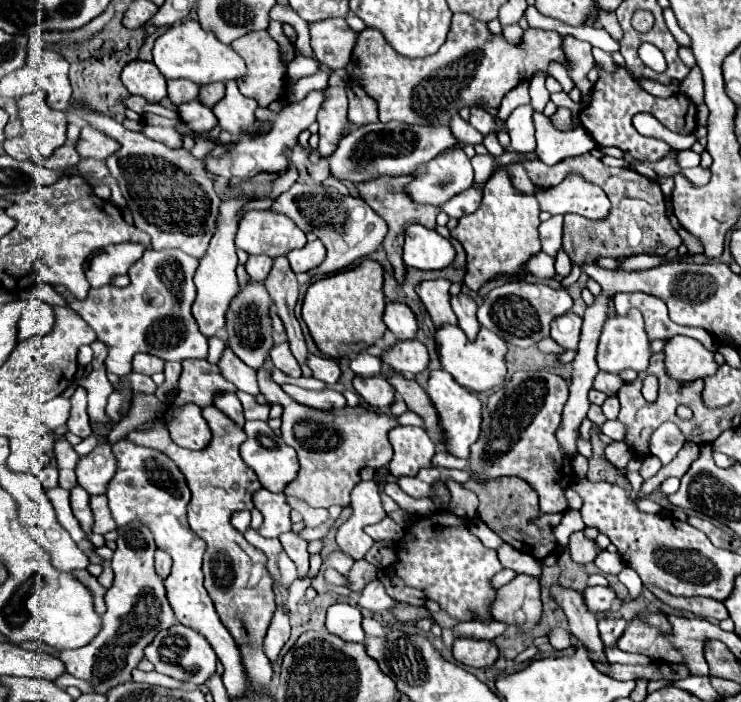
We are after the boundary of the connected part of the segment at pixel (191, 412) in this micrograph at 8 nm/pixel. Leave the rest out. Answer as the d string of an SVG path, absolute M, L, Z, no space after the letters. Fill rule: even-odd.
M196 404L174 406L170 436L178 446L184 446L190 450L202 450L212 438L210 428L202 418L202 410Z

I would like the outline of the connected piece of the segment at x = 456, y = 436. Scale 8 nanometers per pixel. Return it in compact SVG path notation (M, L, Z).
M434 370L430 372L430 380L428 380L428 396L434 402L442 428L444 428L444 436L446 436L446 450L458 458L468 458L470 456L470 446L478 440L480 436L480 424L482 424L482 404L476 398L476 394L468 392L466 388L462 388L460 384L456 384L456 380L444 372L444 370Z

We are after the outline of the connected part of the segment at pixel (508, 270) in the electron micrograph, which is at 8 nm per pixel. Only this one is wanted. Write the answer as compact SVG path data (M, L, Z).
M494 172L490 176L490 180L484 186L484 200L482 200L478 212L462 216L458 226L450 232L466 250L468 274L466 274L464 282L466 282L466 286L472 292L478 292L478 288L484 282L488 282L492 278L498 278L500 274L518 274L520 268L524 266L524 262L532 254L540 252L540 240L538 240L540 220L538 220L538 214L540 214L540 208L538 208L538 202L534 198L534 194L520 194L520 192L516 192L512 182L510 182L510 178L508 178L508 172Z

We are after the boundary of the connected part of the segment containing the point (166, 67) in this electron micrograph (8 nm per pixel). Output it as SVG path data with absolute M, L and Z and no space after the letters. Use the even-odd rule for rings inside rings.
M186 20L170 26L158 40L154 42L154 64L168 80L192 80L194 84L212 84L212 82L228 82L246 74L244 60L232 50L232 46L216 40L212 32L202 30L200 22Z

